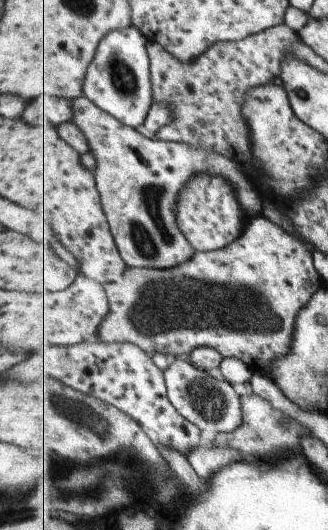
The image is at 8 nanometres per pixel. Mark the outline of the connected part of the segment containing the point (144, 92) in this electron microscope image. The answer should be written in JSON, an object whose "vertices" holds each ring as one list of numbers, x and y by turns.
{"vertices":[[131,25,109,31,96,50,96,58,88,68,83,96,130,127,143,125,154,105,152,61,148,53,148,37]]}

